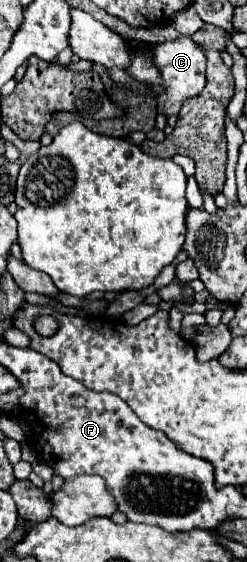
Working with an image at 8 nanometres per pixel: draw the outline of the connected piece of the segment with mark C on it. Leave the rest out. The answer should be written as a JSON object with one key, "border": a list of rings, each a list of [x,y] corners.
{"border":[[[183,35],[177,41],[167,41],[161,45],[149,45],[149,49],[155,53],[155,63],[161,67],[161,77],[167,83],[167,91],[157,95],[159,113],[163,115],[177,115],[181,109],[181,101],[201,93],[205,87],[205,55],[199,45],[191,41],[191,37]]]}

